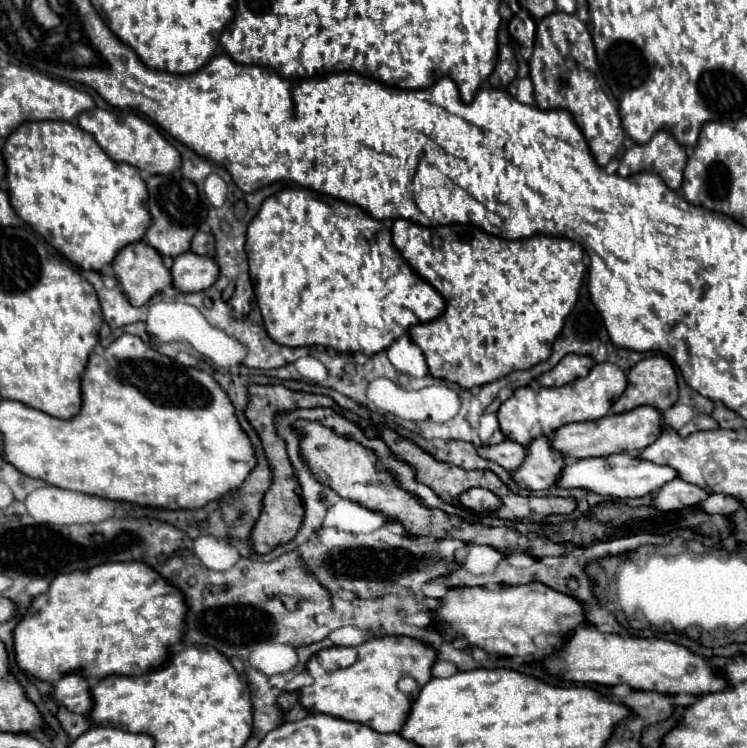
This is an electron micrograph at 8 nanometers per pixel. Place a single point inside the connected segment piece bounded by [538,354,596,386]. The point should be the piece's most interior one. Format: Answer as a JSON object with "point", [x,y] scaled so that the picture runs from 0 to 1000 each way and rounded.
{"point":[766,489]}

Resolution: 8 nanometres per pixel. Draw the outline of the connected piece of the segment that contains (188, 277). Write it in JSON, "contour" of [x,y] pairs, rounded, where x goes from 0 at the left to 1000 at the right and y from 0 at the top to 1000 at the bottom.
{"contour":[[[246,337],[233,348],[228,364],[233,372],[233,385],[241,390],[268,390],[289,377],[295,358],[278,342]]]}

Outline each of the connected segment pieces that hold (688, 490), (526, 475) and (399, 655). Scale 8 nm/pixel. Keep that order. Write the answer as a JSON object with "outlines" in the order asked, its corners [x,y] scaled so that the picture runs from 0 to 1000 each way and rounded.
{"outlines":[[[[905,639],[894,647],[889,647],[881,658],[876,658],[876,676],[894,684],[894,682],[910,682],[918,676],[932,676],[948,666],[950,658],[942,652],[916,644],[913,639]]],[[[734,583],[712,588],[704,599],[707,610],[696,628],[688,631],[688,642],[699,652],[710,655],[734,655],[747,650],[744,639],[750,639],[750,628],[755,628],[758,612],[750,612],[750,607],[734,596]]],[[[509,850],[482,864],[434,866],[412,882],[412,898],[420,914],[407,917],[399,928],[404,941],[418,952],[485,965],[503,979],[535,979],[557,928],[535,925],[533,909],[552,904],[560,920],[568,917],[568,912],[578,909],[584,877],[586,872],[576,861],[549,850]]]]}

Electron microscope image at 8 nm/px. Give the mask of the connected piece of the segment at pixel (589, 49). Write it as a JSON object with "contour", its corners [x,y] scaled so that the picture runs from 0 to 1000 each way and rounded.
{"contour":[[[742,16],[720,32],[715,61],[718,64],[710,78],[710,104],[715,110],[715,131],[720,144],[760,147],[779,174],[793,209],[809,225],[827,206],[835,190],[835,174],[827,144],[818,135],[822,134],[818,120],[809,120],[809,110],[798,99],[801,80],[784,35],[771,24],[771,19]]]}

